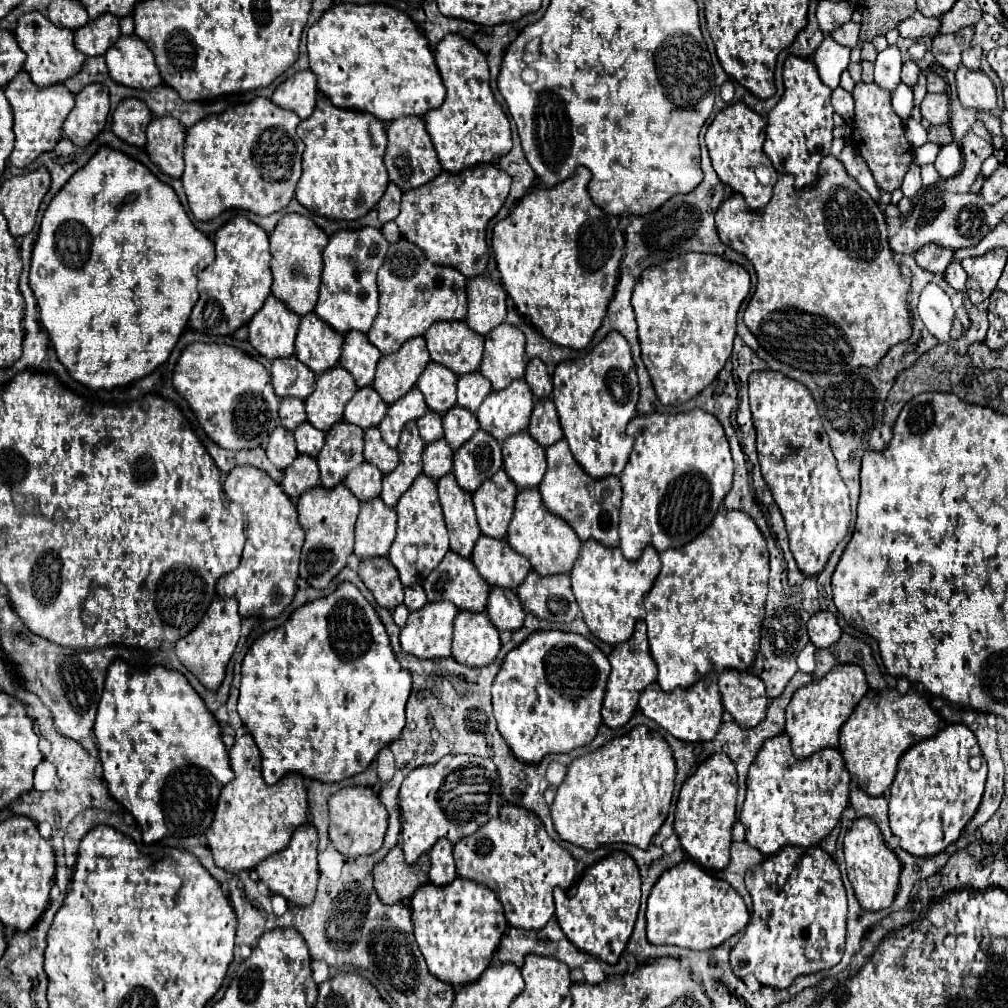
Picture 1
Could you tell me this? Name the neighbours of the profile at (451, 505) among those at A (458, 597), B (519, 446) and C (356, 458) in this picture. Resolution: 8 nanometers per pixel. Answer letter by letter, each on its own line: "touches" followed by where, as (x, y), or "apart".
A: touches (459, 554)
B: apart
C: apart

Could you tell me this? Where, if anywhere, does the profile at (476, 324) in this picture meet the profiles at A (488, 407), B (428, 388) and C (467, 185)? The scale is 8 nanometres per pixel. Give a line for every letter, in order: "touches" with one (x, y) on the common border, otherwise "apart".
A: apart
B: apart
C: touches (476, 275)

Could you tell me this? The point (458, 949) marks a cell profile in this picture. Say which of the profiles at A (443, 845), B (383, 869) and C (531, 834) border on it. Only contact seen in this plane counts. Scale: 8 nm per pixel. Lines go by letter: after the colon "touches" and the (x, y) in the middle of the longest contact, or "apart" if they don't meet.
A: touches (441, 885)
B: touches (417, 888)
C: touches (491, 891)

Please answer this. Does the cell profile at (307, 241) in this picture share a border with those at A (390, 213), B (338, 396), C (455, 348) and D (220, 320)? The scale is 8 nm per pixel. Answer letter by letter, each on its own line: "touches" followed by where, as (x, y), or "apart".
A: apart
B: apart
C: apart
D: touches (270, 263)

